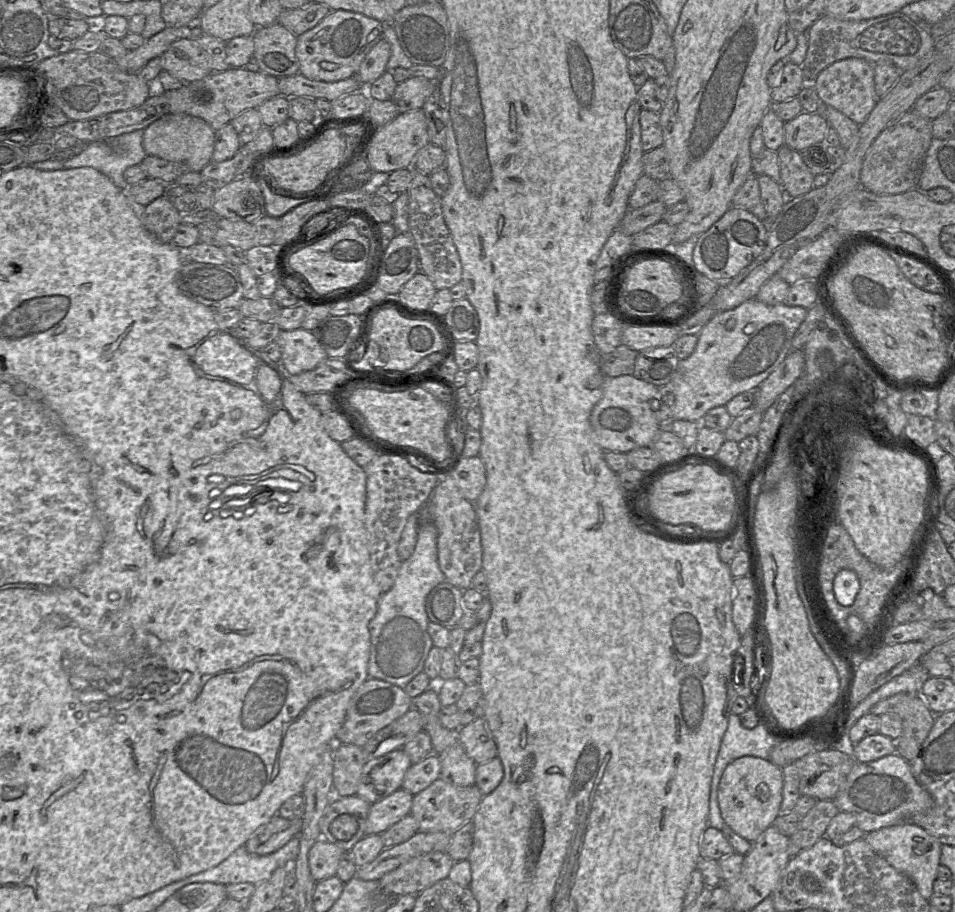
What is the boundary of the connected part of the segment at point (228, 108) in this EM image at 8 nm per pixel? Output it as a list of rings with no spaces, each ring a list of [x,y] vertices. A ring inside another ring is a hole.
[[[230,67],[222,72],[213,72],[203,79],[184,83],[180,89],[165,91],[164,95],[168,99],[170,113],[198,117],[208,123],[214,131],[218,131],[243,111],[257,108],[281,94],[277,77],[264,72]]]

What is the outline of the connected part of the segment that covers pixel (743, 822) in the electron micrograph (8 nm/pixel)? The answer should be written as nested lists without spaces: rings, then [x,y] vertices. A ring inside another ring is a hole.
[[[742,756],[730,762],[718,786],[718,804],[724,822],[741,837],[755,842],[781,813],[782,787],[782,768],[768,759]]]

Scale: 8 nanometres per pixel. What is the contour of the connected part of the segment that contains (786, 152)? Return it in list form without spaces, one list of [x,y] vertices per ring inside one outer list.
[[[787,145],[778,151],[781,186],[787,197],[798,197],[813,188],[814,175],[803,161],[799,151]]]

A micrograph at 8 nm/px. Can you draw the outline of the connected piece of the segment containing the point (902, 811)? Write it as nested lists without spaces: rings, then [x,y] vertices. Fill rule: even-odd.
[[[897,753],[871,762],[856,761],[832,800],[840,811],[851,813],[856,819],[856,826],[865,833],[909,821],[915,815],[929,811],[934,804],[932,796],[914,778],[909,761]]]

